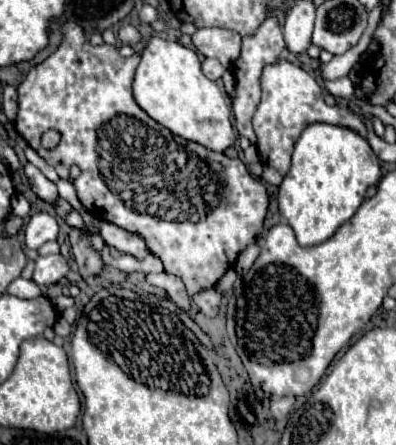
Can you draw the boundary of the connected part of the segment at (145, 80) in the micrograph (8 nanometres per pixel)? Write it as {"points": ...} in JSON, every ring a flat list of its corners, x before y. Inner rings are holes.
{"points":[[157,35,149,37,135,71,133,99,151,119,183,139,197,141,213,151,225,151,235,143,229,107,219,87,201,73,197,53,179,41,159,39]]}

